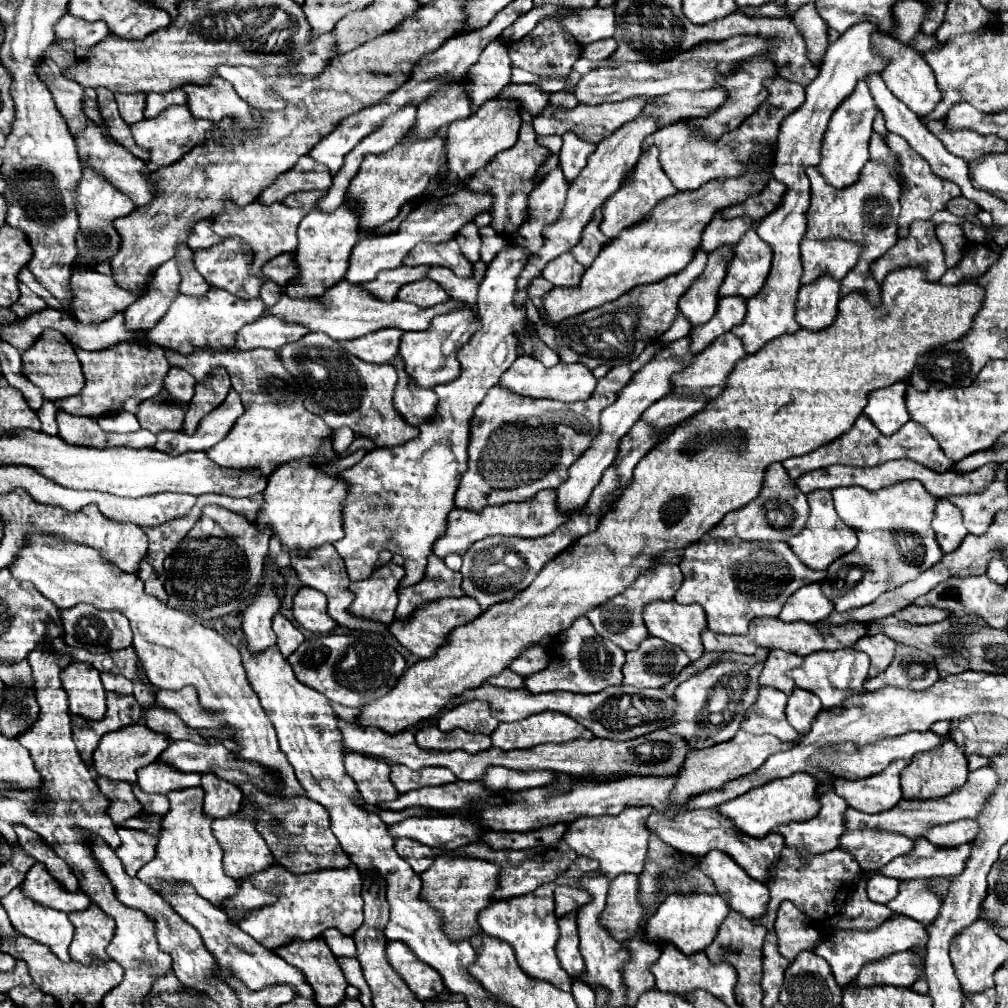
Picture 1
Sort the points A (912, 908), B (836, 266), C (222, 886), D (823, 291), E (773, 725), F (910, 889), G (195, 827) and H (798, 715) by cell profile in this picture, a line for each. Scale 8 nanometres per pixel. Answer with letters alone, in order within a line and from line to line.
A F
B
C G
D
E
H

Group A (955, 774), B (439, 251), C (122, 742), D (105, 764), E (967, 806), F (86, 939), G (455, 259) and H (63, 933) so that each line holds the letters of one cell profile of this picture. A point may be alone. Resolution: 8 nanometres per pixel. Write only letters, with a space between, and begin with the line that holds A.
A
B G
C D
E
F
H

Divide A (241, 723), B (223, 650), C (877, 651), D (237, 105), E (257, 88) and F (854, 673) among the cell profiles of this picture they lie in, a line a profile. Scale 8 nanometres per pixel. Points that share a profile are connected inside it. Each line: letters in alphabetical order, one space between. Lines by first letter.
A B
C
D
E
F

